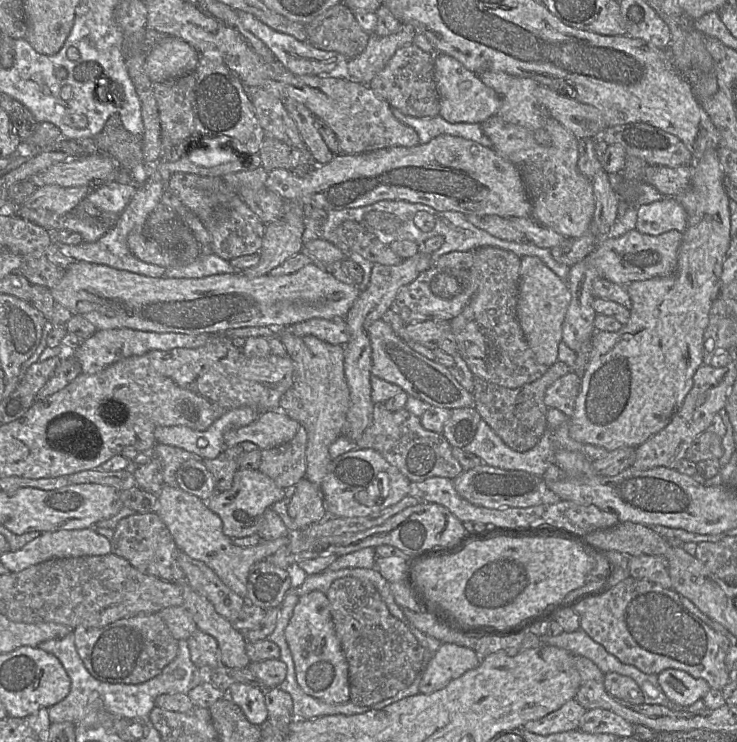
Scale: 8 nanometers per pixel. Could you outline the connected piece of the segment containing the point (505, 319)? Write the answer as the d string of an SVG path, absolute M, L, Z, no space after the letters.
M483 246L471 251L473 266L469 269L477 282L477 290L462 312L450 320L451 332L458 352L471 372L488 382L516 389L540 379L549 367L537 362L517 318L521 258L509 250Z

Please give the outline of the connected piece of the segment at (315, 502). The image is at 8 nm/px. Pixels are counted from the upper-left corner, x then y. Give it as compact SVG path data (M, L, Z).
M306 477L286 488L285 497L272 509L280 516L290 532L301 531L327 518L320 487Z

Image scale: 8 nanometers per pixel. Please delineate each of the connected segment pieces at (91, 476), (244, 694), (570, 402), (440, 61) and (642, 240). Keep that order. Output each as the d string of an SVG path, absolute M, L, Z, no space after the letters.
M97 469L83 470L67 476L72 484L95 483L111 486L117 491L127 490L137 487L137 482L133 471L130 469L119 471L100 471Z
M234 682L225 693L242 710L250 723L259 726L268 718L263 689Z
M575 372L558 378L547 390L544 396L548 408L562 411L568 418L574 413L576 398L580 392L581 378Z
M435 54L434 78L439 93L439 115L448 122L482 124L489 117L495 115L501 106L501 97L494 89L486 86L478 74L471 72L448 54Z
M630 230L618 238L605 238L583 260L592 265L600 277L626 286L634 281L648 280L672 274L677 267L678 250L683 233L672 230L658 236Z

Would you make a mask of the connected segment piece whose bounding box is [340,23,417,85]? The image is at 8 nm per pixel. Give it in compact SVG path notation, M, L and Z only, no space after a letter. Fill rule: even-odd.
M402 23L401 29L397 33L387 36L372 34L364 51L358 56L348 59L340 74L358 83L368 85L400 47L413 43L416 33L411 25Z

